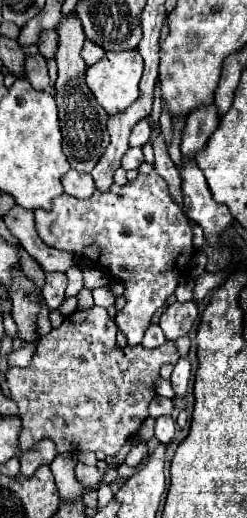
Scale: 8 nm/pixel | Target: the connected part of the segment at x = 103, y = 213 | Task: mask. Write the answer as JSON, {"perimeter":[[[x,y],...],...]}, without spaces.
{"perimeter":[[[150,172],[146,176],[138,174],[134,182],[128,182],[124,186],[112,184],[108,192],[96,190],[86,200],[62,194],[54,200],[52,210],[38,208],[34,210],[34,216],[36,216],[38,236],[44,240],[44,244],[56,250],[70,252],[84,262],[92,262],[96,264],[96,268],[100,268],[102,272],[124,284],[126,306],[116,314],[116,324],[126,334],[130,346],[142,342],[142,336],[150,326],[152,314],[166,306],[166,300],[176,292],[180,280],[184,280],[186,270],[190,268],[196,256],[192,244],[192,226],[182,208],[174,202],[174,198],[170,198],[164,178],[158,176],[156,172]]]}

